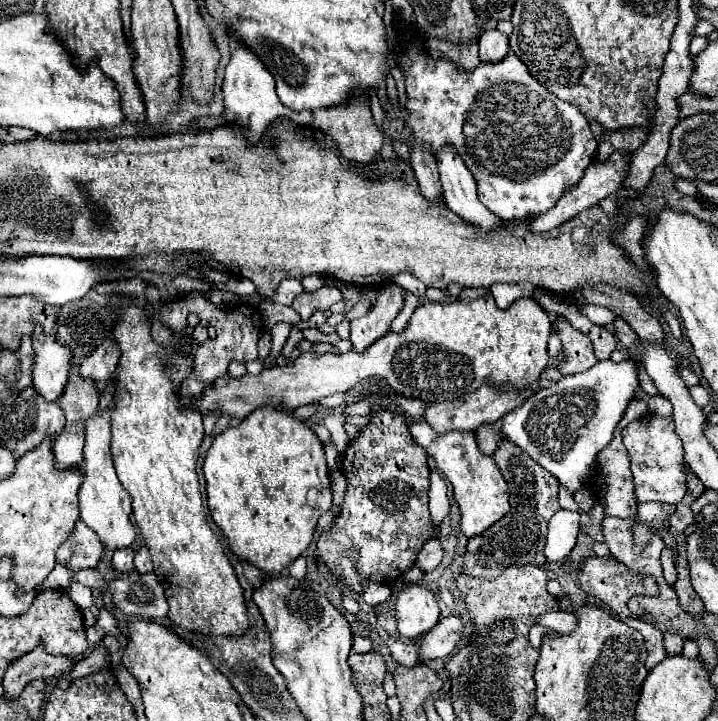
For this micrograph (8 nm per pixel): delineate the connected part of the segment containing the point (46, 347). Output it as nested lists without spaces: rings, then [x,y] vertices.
[[[42,328],[32,332],[34,344],[34,366],[32,366],[32,386],[44,400],[58,400],[68,382],[70,352],[56,342],[52,334],[44,334]]]

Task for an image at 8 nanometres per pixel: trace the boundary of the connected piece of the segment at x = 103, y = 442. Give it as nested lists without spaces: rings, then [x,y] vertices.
[[[110,408],[86,422],[86,446],[84,446],[84,482],[78,492],[80,500],[80,520],[92,528],[106,550],[114,552],[132,546],[136,538],[136,528],[130,522],[130,494],[120,484],[112,454],[110,454]]]

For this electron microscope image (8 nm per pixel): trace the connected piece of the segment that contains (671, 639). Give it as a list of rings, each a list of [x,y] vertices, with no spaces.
[[[672,634],[664,636],[664,646],[666,646],[666,654],[668,654],[668,656],[678,656],[678,654],[682,654],[682,644],[684,644],[684,642],[680,642],[678,636],[672,636]]]

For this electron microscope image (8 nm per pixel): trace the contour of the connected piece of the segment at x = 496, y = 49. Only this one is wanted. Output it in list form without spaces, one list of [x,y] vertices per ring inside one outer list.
[[[496,28],[482,32],[478,46],[480,46],[480,60],[488,62],[488,64],[504,60],[508,50],[510,50],[508,48],[508,36],[498,32]]]

